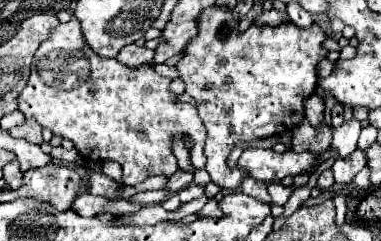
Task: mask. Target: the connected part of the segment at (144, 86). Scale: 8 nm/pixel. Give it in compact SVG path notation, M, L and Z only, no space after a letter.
M59 23L59 27L51 29L49 39L43 41L33 57L31 65L31 77L17 97L17 109L25 117L35 117L39 125L51 129L55 135L61 135L65 139L71 139L77 147L77 151L91 161L117 161L123 167L123 183L125 185L137 185L153 175L171 177L179 165L175 155L171 153L175 139L191 139L193 141L193 153L189 153L193 167L201 169L205 167L205 127L201 117L197 115L197 109L189 103L175 103L175 95L169 91L171 79L159 77L151 65L141 65L137 69L131 69L117 59L103 59L85 45L85 41L79 35L79 23Z

